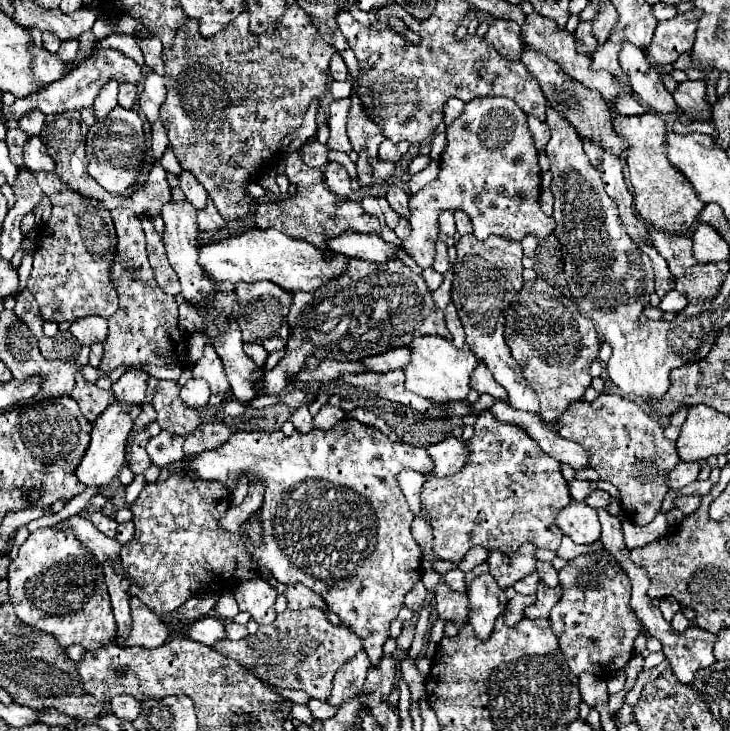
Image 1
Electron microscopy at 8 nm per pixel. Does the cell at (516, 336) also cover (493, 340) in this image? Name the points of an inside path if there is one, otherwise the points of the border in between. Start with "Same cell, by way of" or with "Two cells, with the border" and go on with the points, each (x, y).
Two cells, with the border (515, 297), (506, 313), (504, 337), (507, 346), (510, 348), (511, 356), (515, 358), (517, 364), (521, 367), (523, 375)

